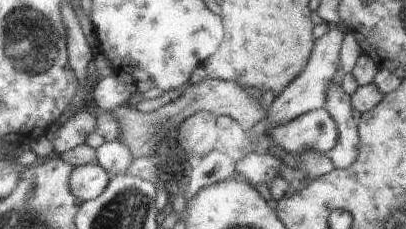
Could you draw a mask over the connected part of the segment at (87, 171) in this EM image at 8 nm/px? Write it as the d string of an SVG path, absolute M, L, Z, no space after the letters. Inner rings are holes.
M88 164L76 169L72 176L72 189L82 202L97 200L110 187L113 175L109 174L100 164Z

